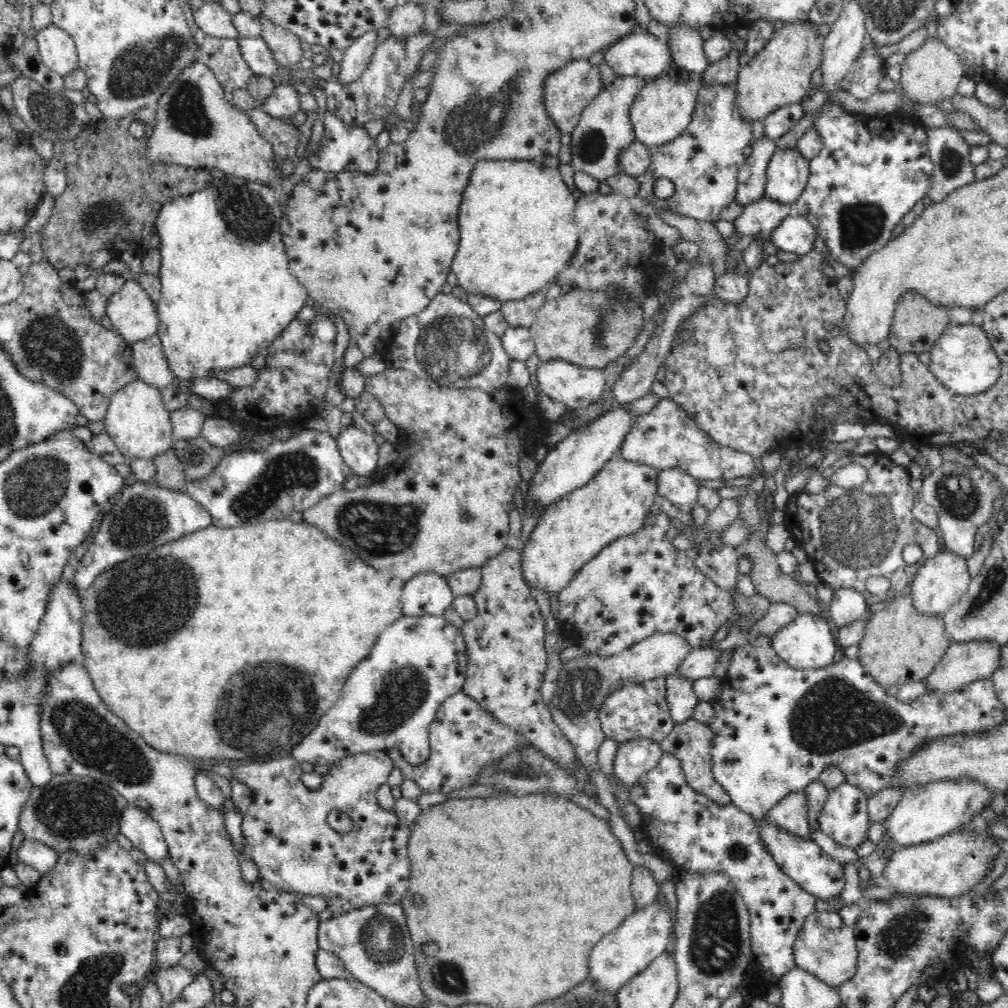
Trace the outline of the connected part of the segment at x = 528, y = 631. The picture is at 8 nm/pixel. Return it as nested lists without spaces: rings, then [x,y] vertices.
[[[505,548],[496,556],[488,560],[482,568],[482,582],[480,588],[473,595],[476,601],[477,612],[471,622],[465,624],[461,631],[466,641],[467,677],[462,692],[480,704],[498,721],[508,725],[522,738],[525,738],[534,747],[538,747],[548,758],[564,771],[568,771],[574,778],[579,776],[578,759],[574,745],[564,736],[560,727],[553,720],[551,711],[540,695],[540,685],[548,664],[544,649],[546,621],[532,597],[531,588],[523,579],[521,566],[521,552],[516,548]]]

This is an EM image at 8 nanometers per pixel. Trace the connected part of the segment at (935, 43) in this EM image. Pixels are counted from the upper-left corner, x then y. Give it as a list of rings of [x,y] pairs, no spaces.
[[[928,38],[918,50],[907,54],[907,58],[901,64],[901,70],[902,77],[899,82],[904,95],[921,105],[931,105],[951,99],[957,94],[958,86],[966,76],[960,57],[936,38]]]

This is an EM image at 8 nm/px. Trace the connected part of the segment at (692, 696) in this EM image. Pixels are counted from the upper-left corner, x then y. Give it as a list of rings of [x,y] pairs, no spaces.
[[[678,673],[667,676],[666,702],[675,723],[682,724],[693,718],[694,708],[699,700],[693,689],[693,682]]]

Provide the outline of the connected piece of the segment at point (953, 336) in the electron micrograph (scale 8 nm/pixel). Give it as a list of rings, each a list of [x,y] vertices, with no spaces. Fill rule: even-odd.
[[[951,324],[930,350],[928,366],[938,381],[947,389],[962,396],[972,396],[988,390],[1001,373],[1001,360],[991,345],[986,331],[981,326]]]

